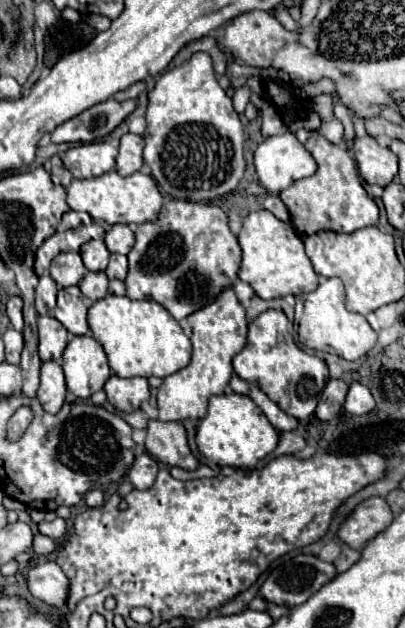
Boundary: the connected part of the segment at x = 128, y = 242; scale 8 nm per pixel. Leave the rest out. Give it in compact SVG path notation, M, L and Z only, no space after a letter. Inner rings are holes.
M114 225L106 237L106 247L110 253L120 253L120 255L128 255L130 249L134 247L134 233L128 225Z

